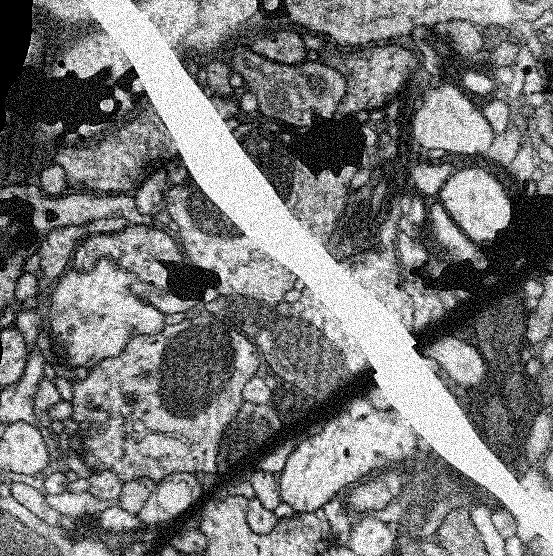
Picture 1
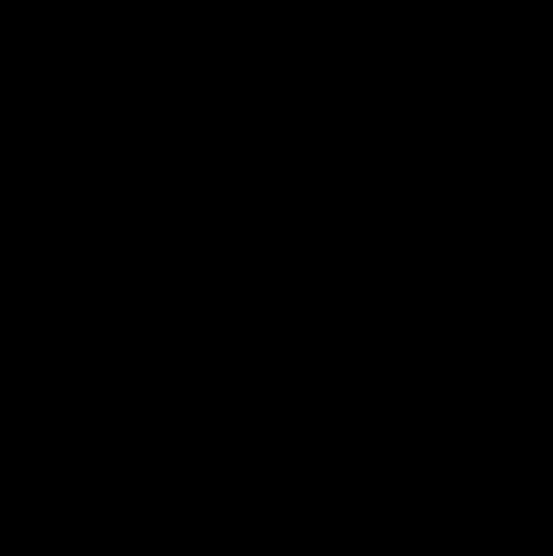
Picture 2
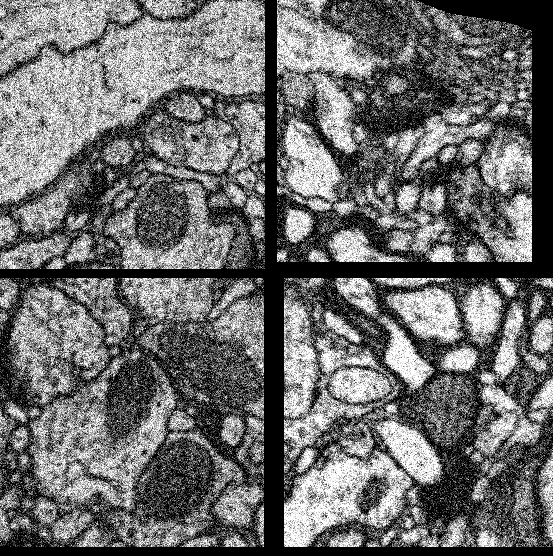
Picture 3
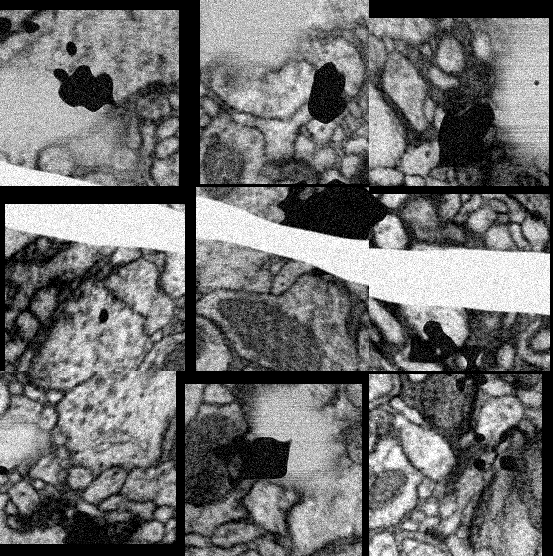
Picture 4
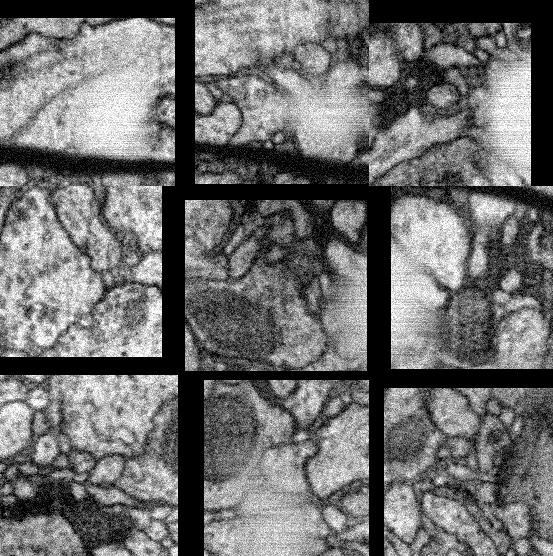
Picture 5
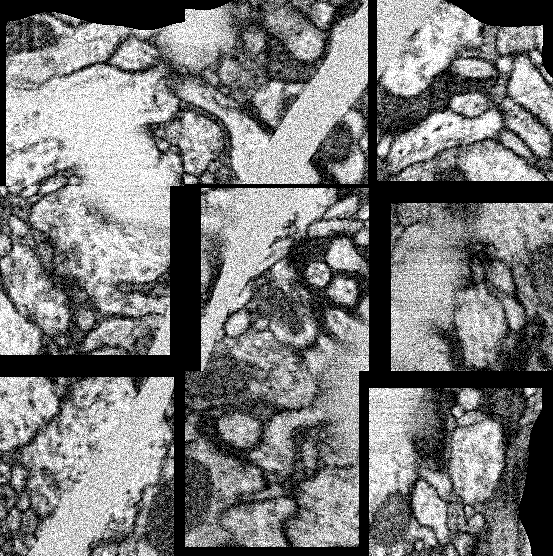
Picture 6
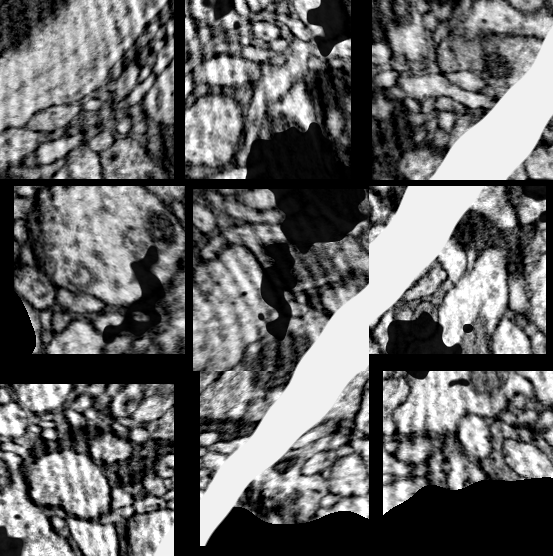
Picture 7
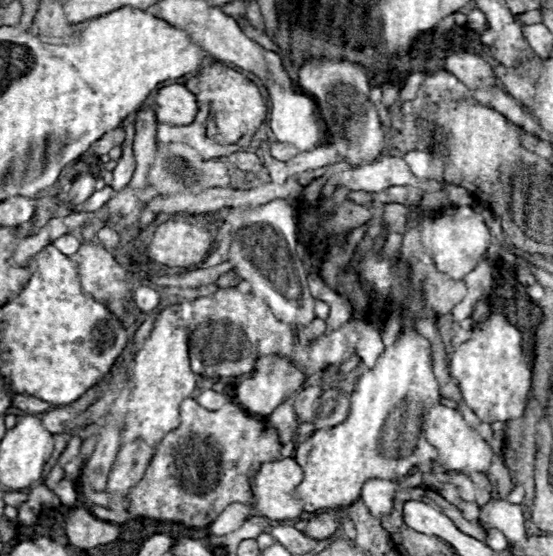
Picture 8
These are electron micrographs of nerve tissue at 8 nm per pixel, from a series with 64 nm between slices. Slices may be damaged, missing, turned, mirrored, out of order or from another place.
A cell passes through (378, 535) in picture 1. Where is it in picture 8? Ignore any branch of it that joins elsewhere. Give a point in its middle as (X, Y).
(379, 494)

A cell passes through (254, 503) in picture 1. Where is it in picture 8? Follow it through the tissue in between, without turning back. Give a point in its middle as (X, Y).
(248, 550)

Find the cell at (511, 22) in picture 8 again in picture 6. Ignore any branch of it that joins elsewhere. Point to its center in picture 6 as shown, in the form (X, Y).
(525, 86)

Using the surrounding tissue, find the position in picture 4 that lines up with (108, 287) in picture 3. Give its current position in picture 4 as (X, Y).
(151, 282)

